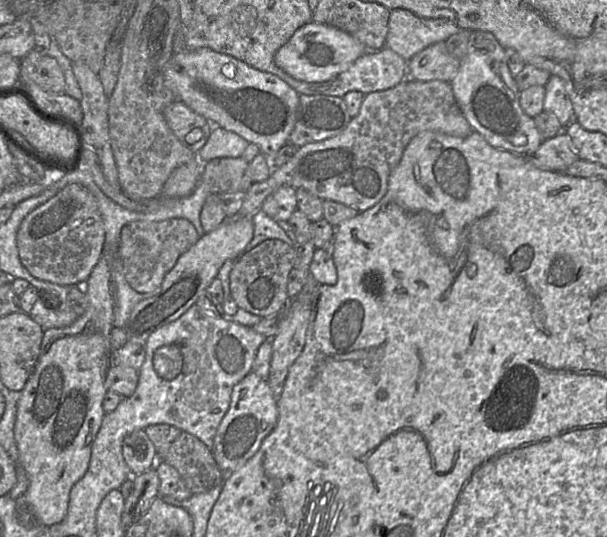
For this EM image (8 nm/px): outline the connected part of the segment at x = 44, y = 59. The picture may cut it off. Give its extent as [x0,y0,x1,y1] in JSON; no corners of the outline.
[20,48,65,92]

